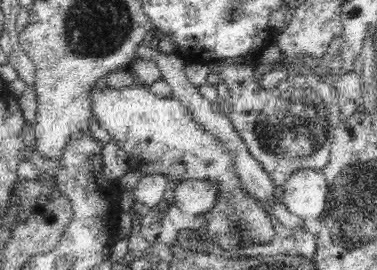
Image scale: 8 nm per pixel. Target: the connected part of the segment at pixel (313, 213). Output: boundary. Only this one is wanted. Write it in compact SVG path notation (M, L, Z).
M307 169L285 181L282 200L292 214L316 225L325 210L328 192L324 173Z

